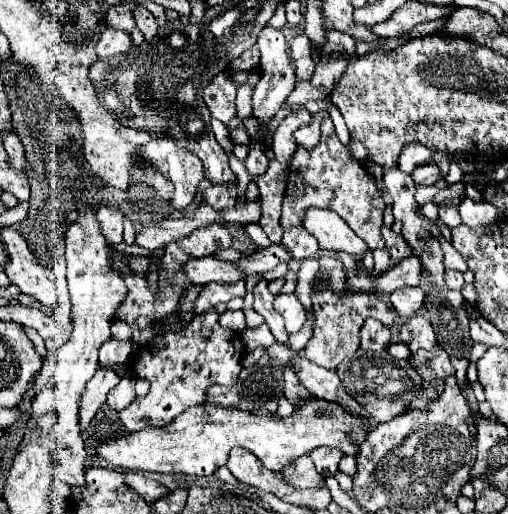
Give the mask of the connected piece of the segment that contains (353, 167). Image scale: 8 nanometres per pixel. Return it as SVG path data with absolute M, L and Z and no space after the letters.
M324 120L318 146L312 148L312 152L298 146L290 162L290 178L280 216L280 224L284 228L282 248L286 248L294 260L306 260L317 255L319 245L316 238L302 228L302 216L308 208L334 208L334 212L368 244L370 250L384 248L384 238L380 234L384 206L386 204L376 182L372 182L372 176L352 160L348 148L338 140L332 120Z

